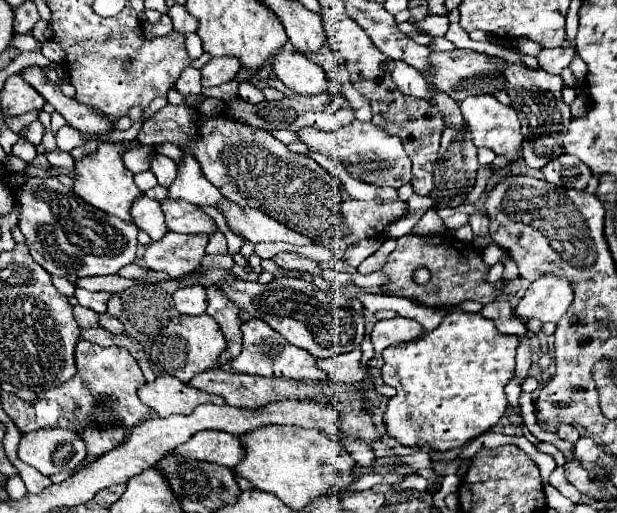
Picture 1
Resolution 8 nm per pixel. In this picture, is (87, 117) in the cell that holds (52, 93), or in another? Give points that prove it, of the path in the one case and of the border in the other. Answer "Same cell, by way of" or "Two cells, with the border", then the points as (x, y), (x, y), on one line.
Same cell, by way of (72, 107)

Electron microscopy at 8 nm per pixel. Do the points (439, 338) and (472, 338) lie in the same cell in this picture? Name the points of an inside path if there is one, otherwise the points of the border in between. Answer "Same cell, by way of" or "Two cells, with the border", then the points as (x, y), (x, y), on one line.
Same cell, by way of (456, 329)

